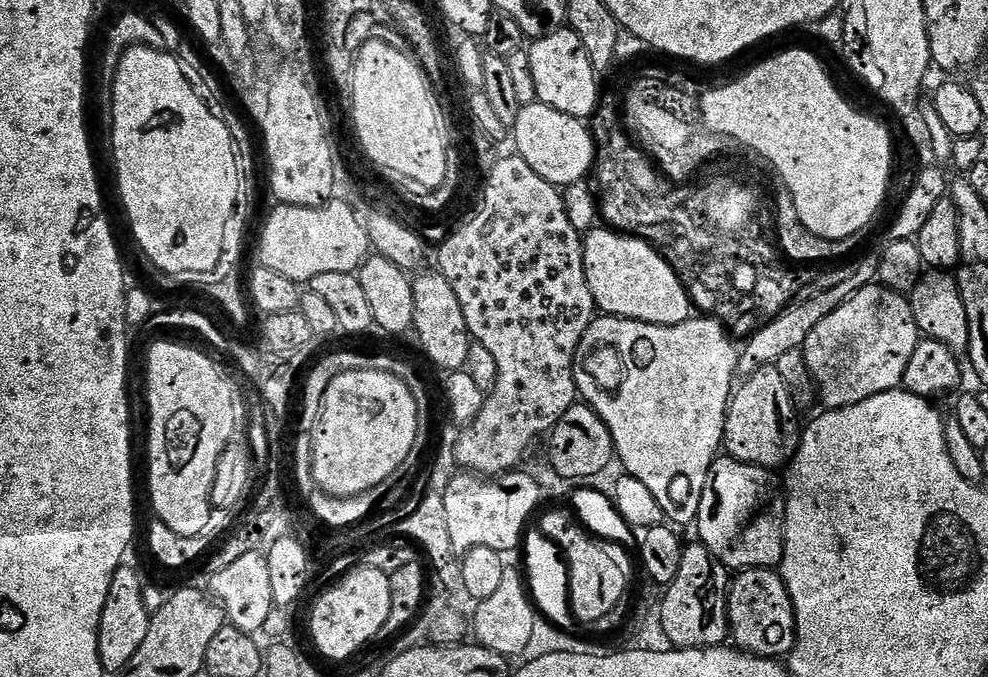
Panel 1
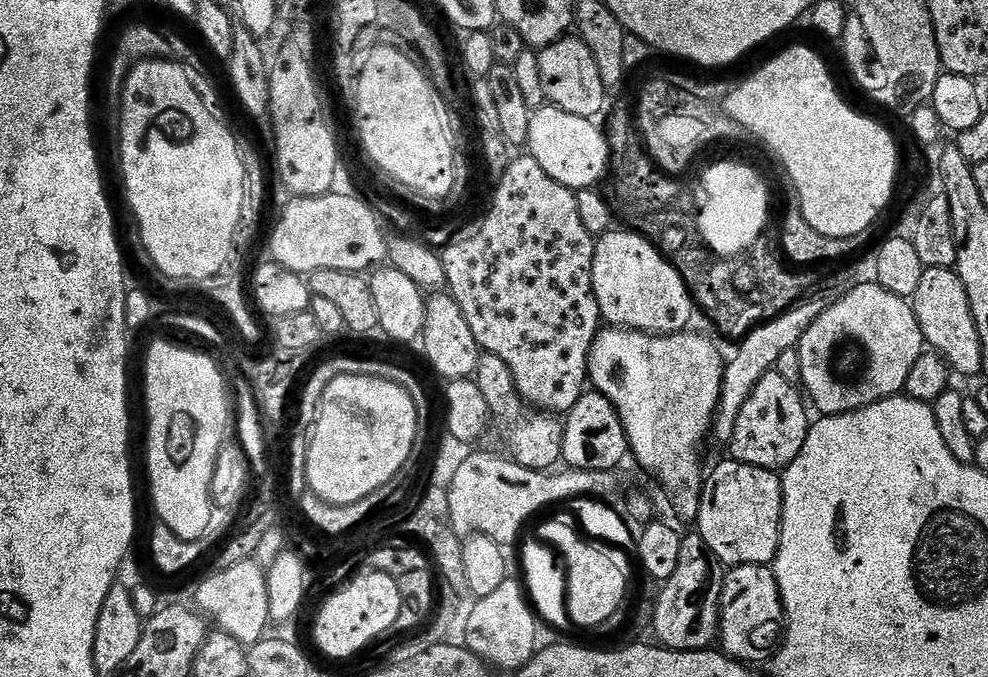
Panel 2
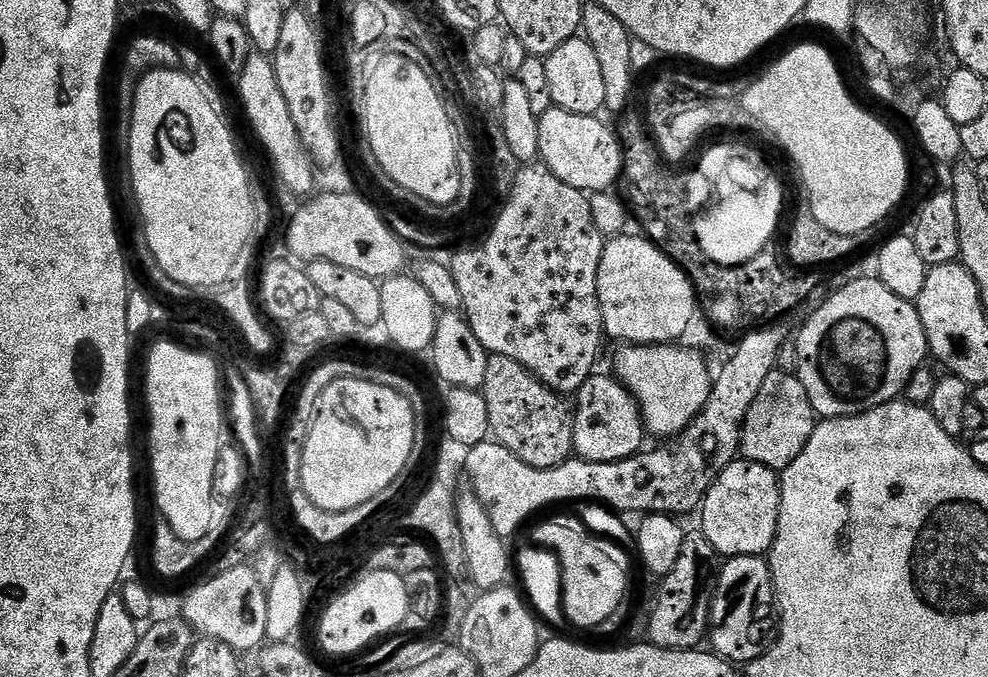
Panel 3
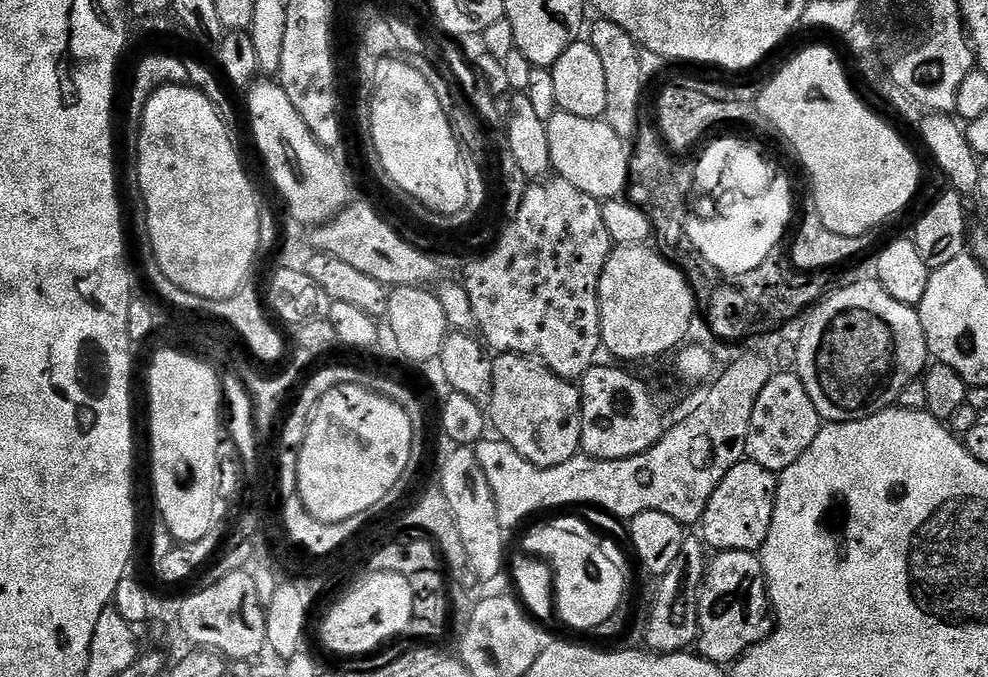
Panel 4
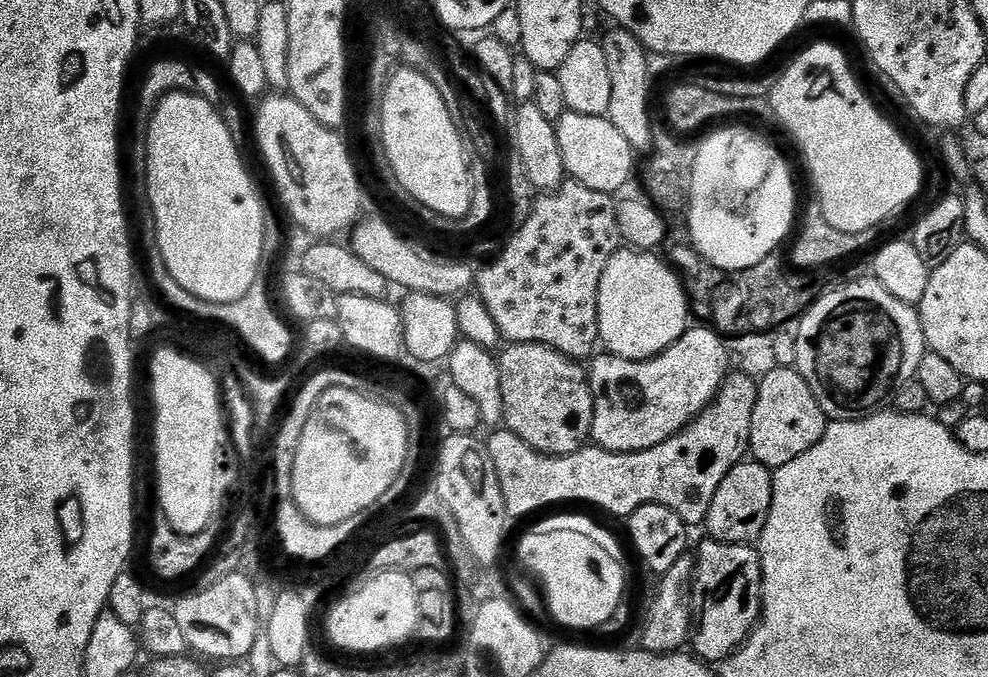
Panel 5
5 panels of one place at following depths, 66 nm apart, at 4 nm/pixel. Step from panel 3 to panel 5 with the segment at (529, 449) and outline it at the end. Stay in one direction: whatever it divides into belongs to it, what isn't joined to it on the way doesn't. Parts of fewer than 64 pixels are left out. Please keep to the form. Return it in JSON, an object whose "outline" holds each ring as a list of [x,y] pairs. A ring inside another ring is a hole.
{"outline":[[[522,342],[508,344],[499,353],[498,363],[502,378],[503,423],[507,431],[547,456],[574,454],[589,443],[594,422],[594,396],[592,381],[581,361],[545,344]]]}

